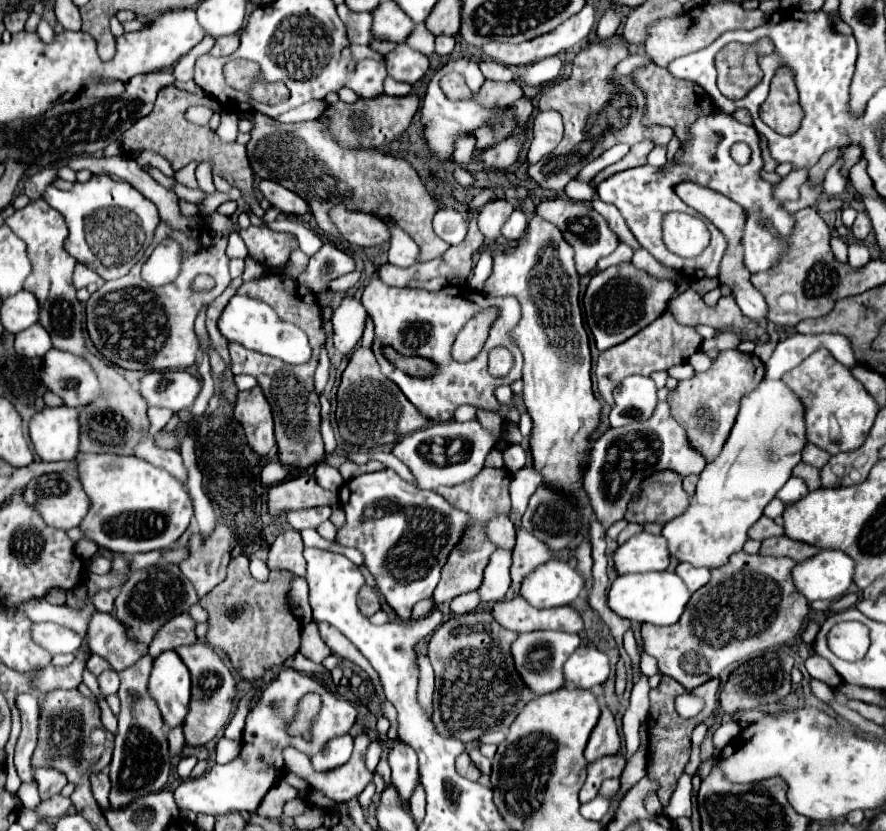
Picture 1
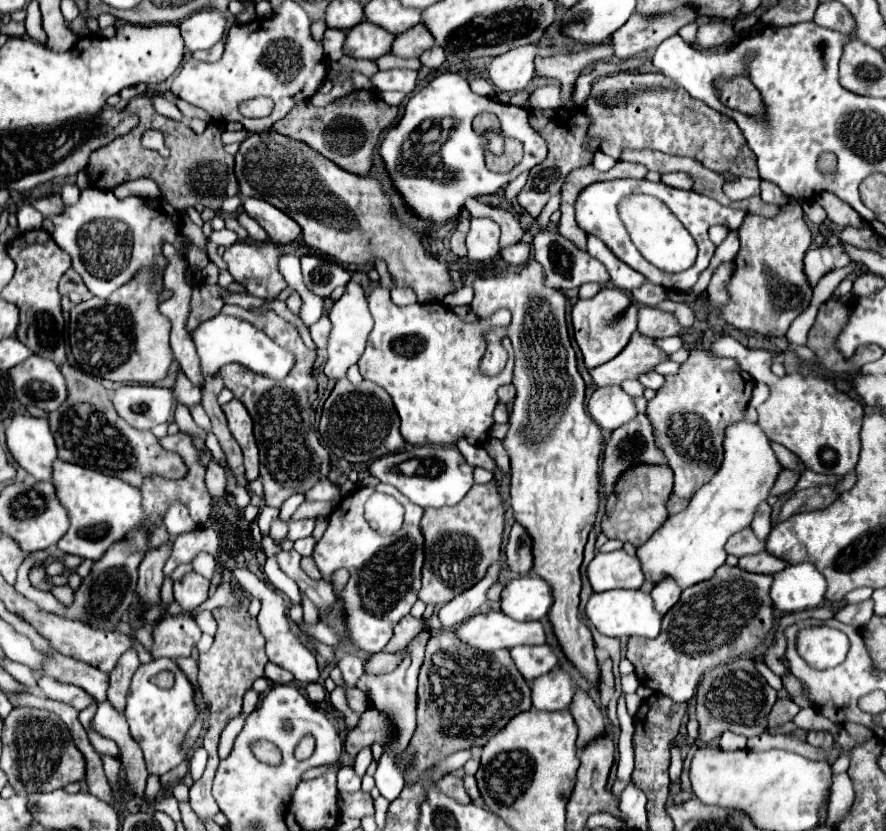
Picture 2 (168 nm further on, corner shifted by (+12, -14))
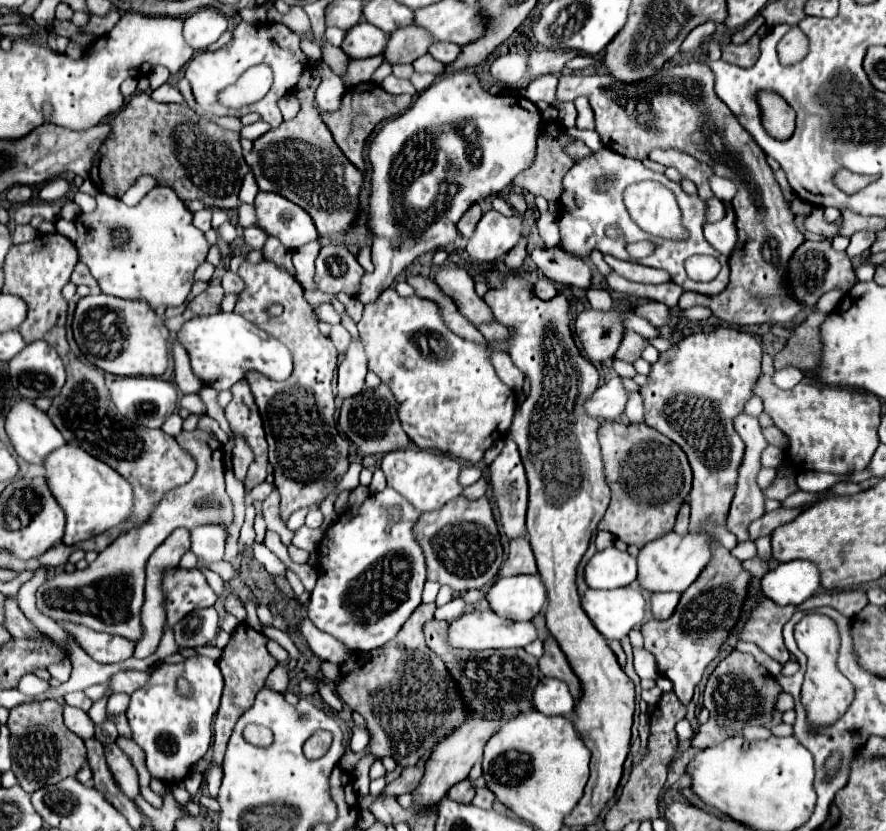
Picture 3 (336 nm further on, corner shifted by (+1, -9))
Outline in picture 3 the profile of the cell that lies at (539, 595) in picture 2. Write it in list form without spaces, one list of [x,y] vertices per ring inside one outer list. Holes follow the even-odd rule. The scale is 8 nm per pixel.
[[[539,575],[503,577],[487,589],[485,597],[493,613],[511,621],[531,621],[547,601]]]

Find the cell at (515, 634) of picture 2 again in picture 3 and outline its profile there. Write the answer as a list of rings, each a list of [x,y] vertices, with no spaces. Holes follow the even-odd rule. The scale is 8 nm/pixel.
[[[491,609],[485,611],[469,611],[463,613],[459,619],[449,623],[449,631],[447,631],[447,645],[455,647],[455,649],[469,649],[469,651],[483,651],[483,649],[511,649],[511,647],[525,647],[527,643],[537,639],[537,631],[533,627],[531,621],[509,621],[503,619],[495,613],[491,613]]]

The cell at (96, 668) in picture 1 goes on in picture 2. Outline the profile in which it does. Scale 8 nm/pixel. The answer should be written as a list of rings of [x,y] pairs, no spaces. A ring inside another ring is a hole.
[[[56,654],[54,658],[48,658],[48,668],[44,668],[44,674],[50,674],[60,682],[68,682],[68,684],[84,688],[98,702],[106,700],[108,674],[100,672],[98,668],[94,668],[86,662]]]

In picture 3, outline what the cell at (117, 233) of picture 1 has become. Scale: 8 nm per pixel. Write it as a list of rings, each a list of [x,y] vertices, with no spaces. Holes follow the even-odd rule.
[[[153,187],[137,207],[127,207],[123,201],[111,199],[109,195],[97,195],[97,209],[89,215],[81,215],[75,221],[77,227],[77,251],[79,261],[85,263],[91,275],[97,279],[101,291],[105,295],[121,297],[121,299],[143,299],[153,309],[157,307],[177,307],[185,303],[191,287],[193,287],[193,273],[205,261],[209,253],[209,245],[203,233],[193,227],[193,215],[187,211],[183,201],[171,191],[169,187]]]

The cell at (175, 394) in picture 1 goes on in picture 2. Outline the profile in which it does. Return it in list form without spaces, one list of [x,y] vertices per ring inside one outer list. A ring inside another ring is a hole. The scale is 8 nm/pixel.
[[[120,386],[112,404],[116,412],[138,430],[150,430],[156,424],[170,422],[174,416],[174,392],[160,386]]]

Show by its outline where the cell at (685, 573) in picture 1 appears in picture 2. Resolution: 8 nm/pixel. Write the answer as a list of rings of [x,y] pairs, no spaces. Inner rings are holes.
[[[664,578],[654,586],[650,594],[656,600],[656,608],[660,608],[660,614],[666,614],[680,600],[682,588],[672,578]]]

